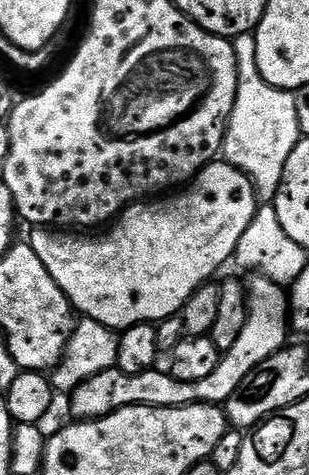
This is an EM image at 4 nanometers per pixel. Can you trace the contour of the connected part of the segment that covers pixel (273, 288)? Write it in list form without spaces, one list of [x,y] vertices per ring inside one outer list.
[[[255,274],[248,283],[246,293],[246,324],[240,329],[240,337],[236,337],[236,345],[228,349],[222,359],[212,369],[209,377],[195,383],[176,383],[168,381],[165,374],[157,375],[157,370],[151,369],[145,375],[129,375],[120,370],[105,371],[95,375],[85,376],[82,383],[74,391],[70,399],[70,411],[75,420],[103,419],[113,411],[125,407],[183,407],[193,403],[225,404],[227,399],[236,393],[240,381],[248,377],[260,365],[260,361],[268,361],[272,353],[287,346],[286,331],[290,318],[290,301],[287,292],[268,277]]]

